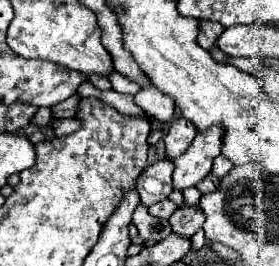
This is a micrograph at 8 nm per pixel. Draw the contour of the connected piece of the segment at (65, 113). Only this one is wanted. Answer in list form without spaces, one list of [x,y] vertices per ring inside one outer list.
[[[78,94],[70,96],[68,100],[62,100],[60,104],[54,106],[54,116],[56,118],[74,118],[78,114],[80,100],[82,100],[82,96],[78,96]]]

